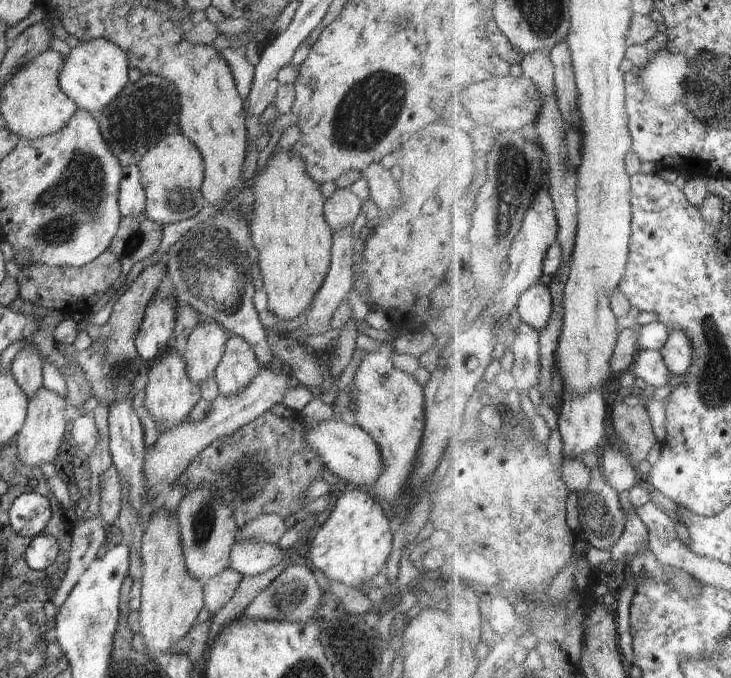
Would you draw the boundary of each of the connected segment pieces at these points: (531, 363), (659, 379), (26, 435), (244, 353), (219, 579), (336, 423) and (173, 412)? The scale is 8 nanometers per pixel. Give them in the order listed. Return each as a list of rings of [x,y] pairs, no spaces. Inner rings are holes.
[[[519,321],[512,353],[515,357],[512,372],[517,382],[516,389],[519,393],[528,394],[531,388],[539,386],[541,382],[541,332]]]
[[[641,350],[633,370],[637,377],[656,387],[657,390],[668,386],[668,382],[674,377],[664,359],[664,354],[660,351]]]
[[[44,386],[30,398],[27,406],[27,416],[20,430],[16,434],[14,446],[17,450],[18,460],[24,466],[34,468],[41,466],[42,463],[54,463],[58,455],[58,449],[62,444],[62,437],[66,432],[66,405],[68,401],[60,398]]]
[[[229,335],[224,356],[215,370],[220,395],[240,396],[260,370],[252,348],[239,335]]]
[[[228,567],[204,583],[204,606],[210,612],[210,615],[214,615],[222,606],[228,604],[230,598],[234,596],[234,592],[238,589],[238,584],[242,578],[243,576],[236,570]]]
[[[342,419],[328,420],[328,422],[320,422],[316,426],[306,425],[304,432],[304,440],[308,442],[308,446],[320,456],[322,463],[337,475],[339,479],[344,479],[348,483],[358,486],[371,486],[380,478],[382,474],[382,456],[371,441],[370,436],[357,425],[346,424]]]
[[[174,349],[168,351],[166,356],[162,356],[156,362],[147,366],[148,384],[146,384],[146,400],[144,407],[154,422],[159,422],[165,426],[163,431],[172,430],[178,424],[187,421],[192,408],[202,399],[200,387],[196,386],[186,374],[186,364],[182,356]]]

